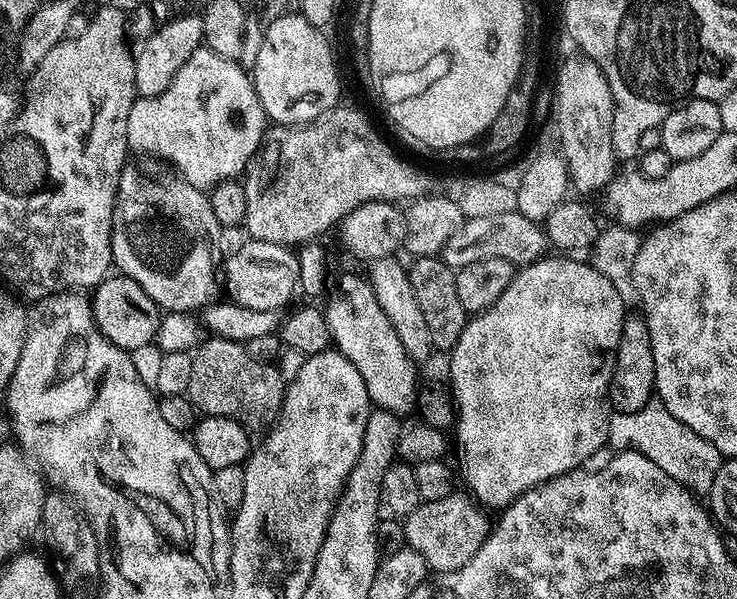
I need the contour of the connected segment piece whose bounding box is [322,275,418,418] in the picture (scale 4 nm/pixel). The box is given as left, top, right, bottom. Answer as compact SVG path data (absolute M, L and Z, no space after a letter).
M363 275L344 276L336 293L330 296L327 297L328 305L323 305L322 311L335 351L341 352L356 367L358 374L362 374L368 398L377 409L393 412L401 418L407 417L407 412L411 413L416 407L418 368L407 356L390 319L382 312L369 281Z

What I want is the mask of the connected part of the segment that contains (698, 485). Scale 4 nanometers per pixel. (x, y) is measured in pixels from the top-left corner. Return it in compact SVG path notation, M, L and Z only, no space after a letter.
M659 402L642 406L642 410L633 412L616 412L608 422L608 444L616 452L627 452L629 449L638 454L646 454L654 466L666 470L682 486L697 494L706 494L714 486L714 477L718 475L721 462L720 452L713 444L706 442L690 426L678 422L670 410Z

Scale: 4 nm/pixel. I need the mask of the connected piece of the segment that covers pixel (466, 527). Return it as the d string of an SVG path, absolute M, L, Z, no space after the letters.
M453 494L441 500L425 500L410 515L403 517L407 547L426 558L433 573L460 571L486 542L490 531L489 513L471 495Z

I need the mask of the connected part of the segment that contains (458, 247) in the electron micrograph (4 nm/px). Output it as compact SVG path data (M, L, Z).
M515 211L510 214L494 214L490 218L465 219L464 225L444 247L443 255L456 262L465 258L506 258L514 266L523 266L541 259L548 247L548 237L543 227Z

